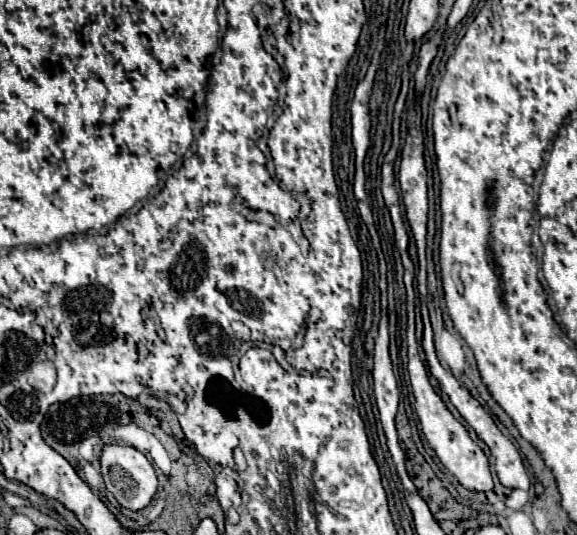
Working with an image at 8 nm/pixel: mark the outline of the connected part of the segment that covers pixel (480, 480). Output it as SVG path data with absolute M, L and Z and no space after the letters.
M399 117L399 141L395 139L393 147L388 151L384 157L385 169L381 173L381 191L383 191L383 199L385 199L385 205L391 213L391 221L393 227L395 227L394 242L399 253L401 253L401 261L403 261L404 277L403 281L406 289L406 310L407 312L407 369L409 369L409 379L411 379L411 389L413 389L413 395L415 395L415 413L421 421L421 431L423 431L423 437L427 439L427 443L431 445L431 449L437 453L439 461L445 465L445 469L467 489L467 491L491 491L493 489L493 479L491 479L491 473L489 473L489 461L485 457L485 453L479 449L479 445L469 437L467 429L449 413L449 409L445 407L445 403L441 401L441 397L433 391L431 383L429 383L429 377L427 377L427 369L423 365L423 361L419 359L419 353L417 353L417 339L415 335L415 292L413 282L415 280L414 263L409 257L408 246L409 236L405 231L405 225L403 225L403 219L401 219L401 211L399 211L399 193L397 189L393 187L393 173L391 167L387 165L393 165L393 162L398 156L398 152L401 147L400 137L400 122Z

